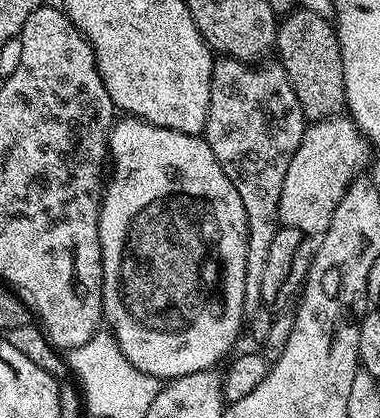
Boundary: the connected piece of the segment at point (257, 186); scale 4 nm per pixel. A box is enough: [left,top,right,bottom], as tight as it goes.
[202,55,306,315]

